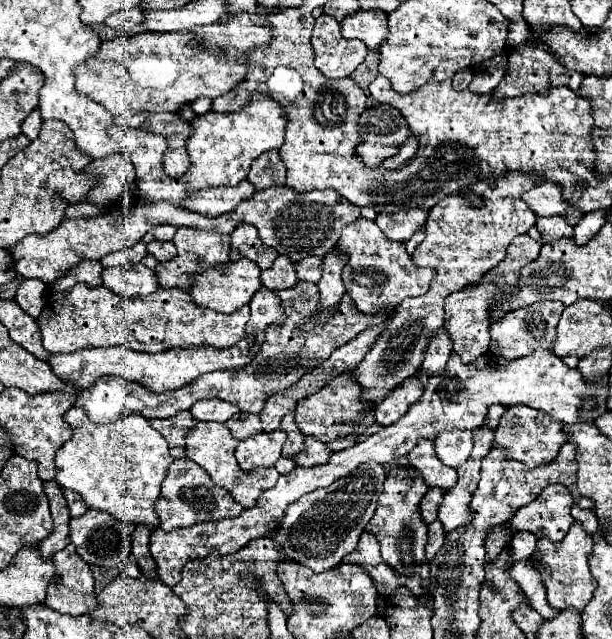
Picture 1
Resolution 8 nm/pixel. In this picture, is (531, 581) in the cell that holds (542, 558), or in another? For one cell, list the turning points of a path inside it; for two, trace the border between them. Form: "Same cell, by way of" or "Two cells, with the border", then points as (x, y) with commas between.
Two cells, with the border (530, 560), (530, 562), (539, 570), (539, 573), (541, 573), (542, 582), (546, 589), (546, 600), (548, 601), (548, 604), (552, 608), (559, 610)

